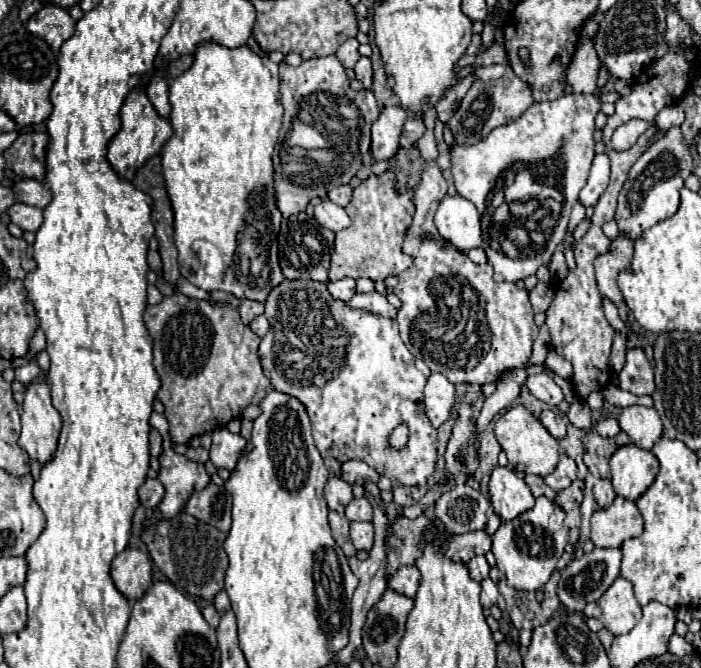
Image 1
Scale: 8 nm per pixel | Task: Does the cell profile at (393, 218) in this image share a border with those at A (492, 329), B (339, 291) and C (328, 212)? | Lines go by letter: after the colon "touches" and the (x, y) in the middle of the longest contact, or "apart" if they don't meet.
A: touches (406, 235)
B: touches (343, 278)
C: touches (350, 220)

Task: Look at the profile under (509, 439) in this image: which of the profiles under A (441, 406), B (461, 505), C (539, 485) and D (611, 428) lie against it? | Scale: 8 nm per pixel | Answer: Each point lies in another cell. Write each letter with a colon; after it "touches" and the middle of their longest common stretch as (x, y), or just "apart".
A: apart
B: apart
C: touches (535, 474)
D: apart

